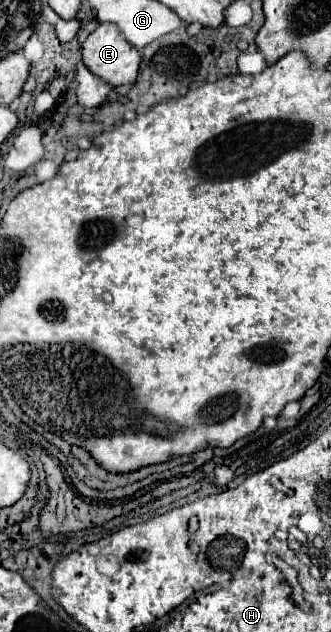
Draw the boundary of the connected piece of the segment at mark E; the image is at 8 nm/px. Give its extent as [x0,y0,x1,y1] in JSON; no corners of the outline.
[82,22,140,86]

